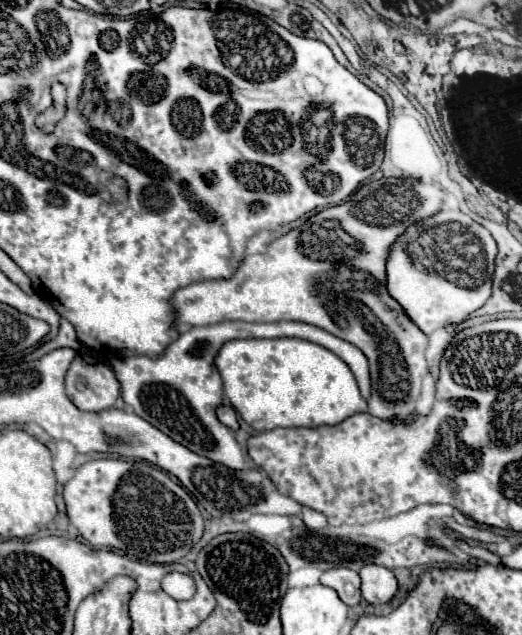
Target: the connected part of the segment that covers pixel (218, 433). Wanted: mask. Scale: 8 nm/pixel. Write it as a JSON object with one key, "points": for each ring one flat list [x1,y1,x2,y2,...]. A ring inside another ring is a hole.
{"points":[[278,321,278,323,246,323,240,325,206,325,206,327,186,327,188,331,180,333,176,341,172,341,166,351,152,359,148,355,122,357,114,359,110,365,116,371,116,377,122,385,122,399,132,407,136,415,158,427,164,435,172,437,176,443,182,443,196,455,214,459,234,471,244,469,244,453,226,425,222,425,214,413,214,409,222,403,222,379,214,365,214,359,220,347,232,339,272,339,272,337,300,337,312,343,318,343,332,353,336,353,354,373,360,393,364,399,370,397,370,375,368,361,364,353,352,343,334,337,332,333,300,323,300,321]]}

